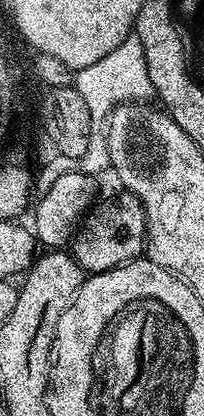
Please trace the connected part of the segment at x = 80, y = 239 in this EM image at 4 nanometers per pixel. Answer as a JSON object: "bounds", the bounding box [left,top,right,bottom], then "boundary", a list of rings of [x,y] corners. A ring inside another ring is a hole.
{"bounds":[69,190,147,273],"boundary":[[[123,190],[120,193],[120,196],[111,196],[108,200],[100,199],[87,215],[82,217],[69,245],[71,255],[81,265],[84,273],[108,272],[144,255],[147,215],[132,192]]]}

